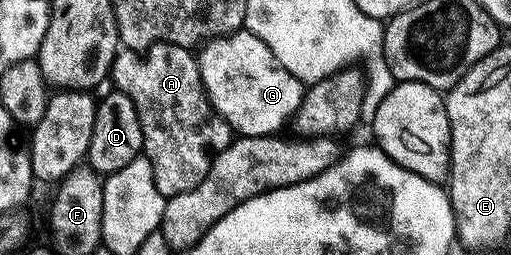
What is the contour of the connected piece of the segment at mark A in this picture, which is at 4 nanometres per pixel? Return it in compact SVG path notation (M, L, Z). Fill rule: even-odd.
M162 43L142 51L120 48L109 70L109 81L133 99L143 132L142 156L151 160L157 191L166 198L193 191L205 179L216 155L233 140L231 126L213 112L207 100L196 54L182 45Z

